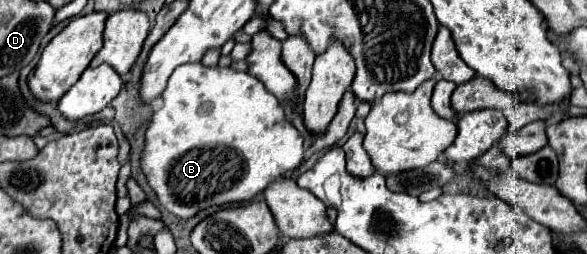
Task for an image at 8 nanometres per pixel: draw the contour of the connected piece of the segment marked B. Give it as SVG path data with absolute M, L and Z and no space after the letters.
M201 62L195 64L183 64L179 66L171 78L169 84L163 92L163 108L159 108L157 112L153 112L151 122L147 126L145 132L145 142L143 142L143 152L141 152L141 172L147 178L147 184L153 188L153 192L159 198L161 208L169 210L171 214L179 216L179 218L193 218L197 212L209 208L209 206L225 206L225 204L241 204L241 202L251 202L257 194L261 194L271 182L275 182L277 178L293 172L299 168L299 164L303 162L303 144L305 138L303 134L291 124L291 120L285 116L283 106L279 104L277 98L273 98L273 94L265 88L265 84L261 80L257 80L255 76L247 74L247 72L237 72L233 68L221 68L221 66L205 66Z

